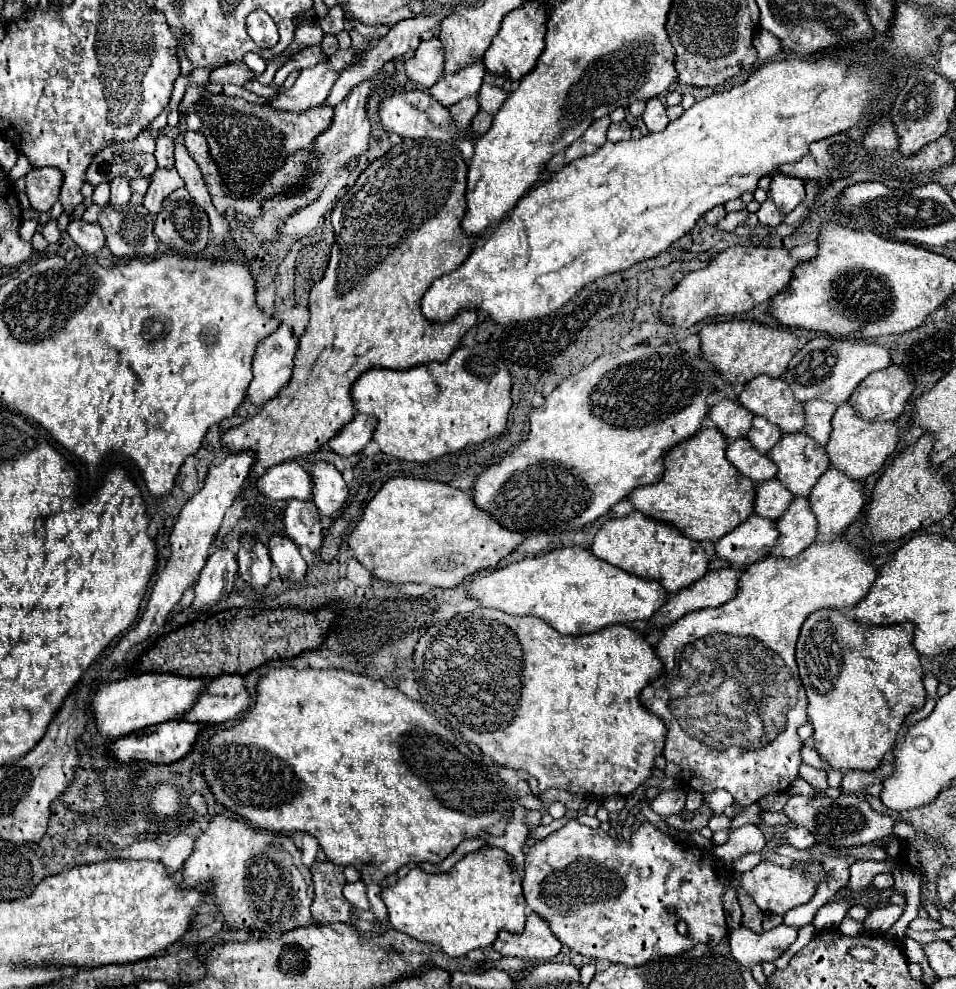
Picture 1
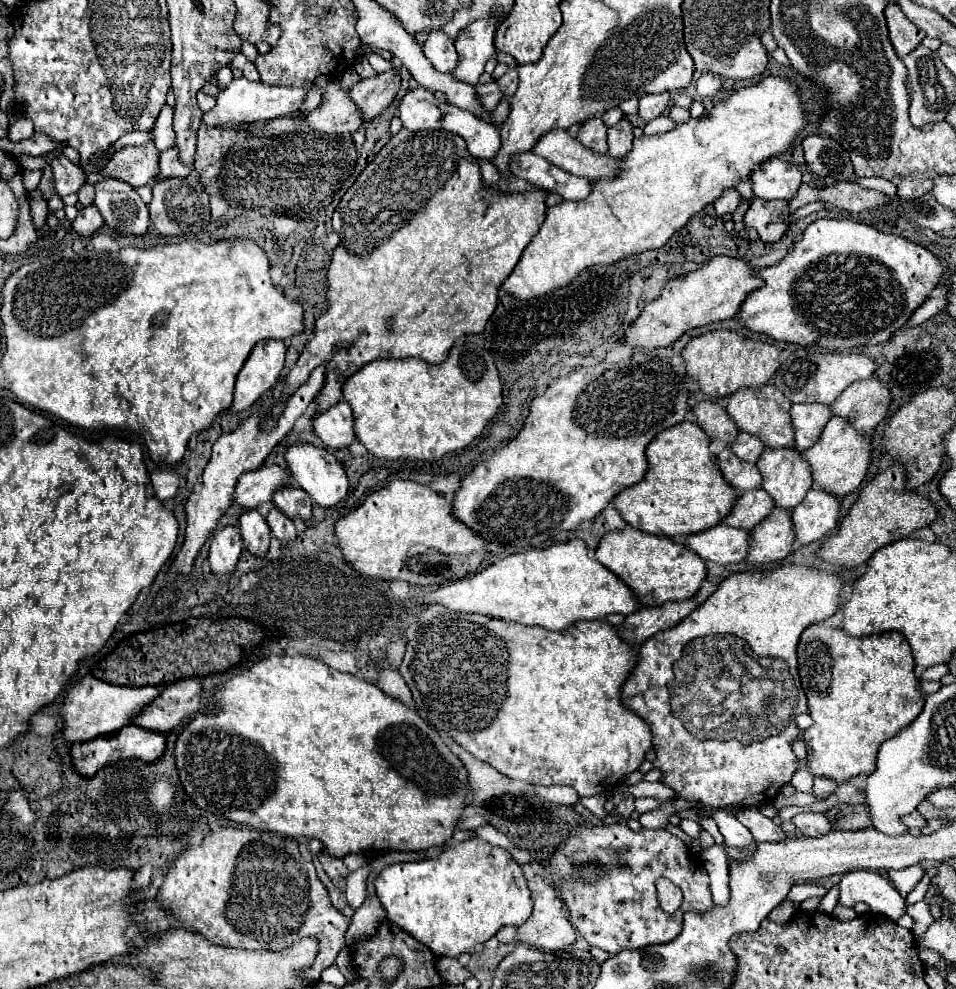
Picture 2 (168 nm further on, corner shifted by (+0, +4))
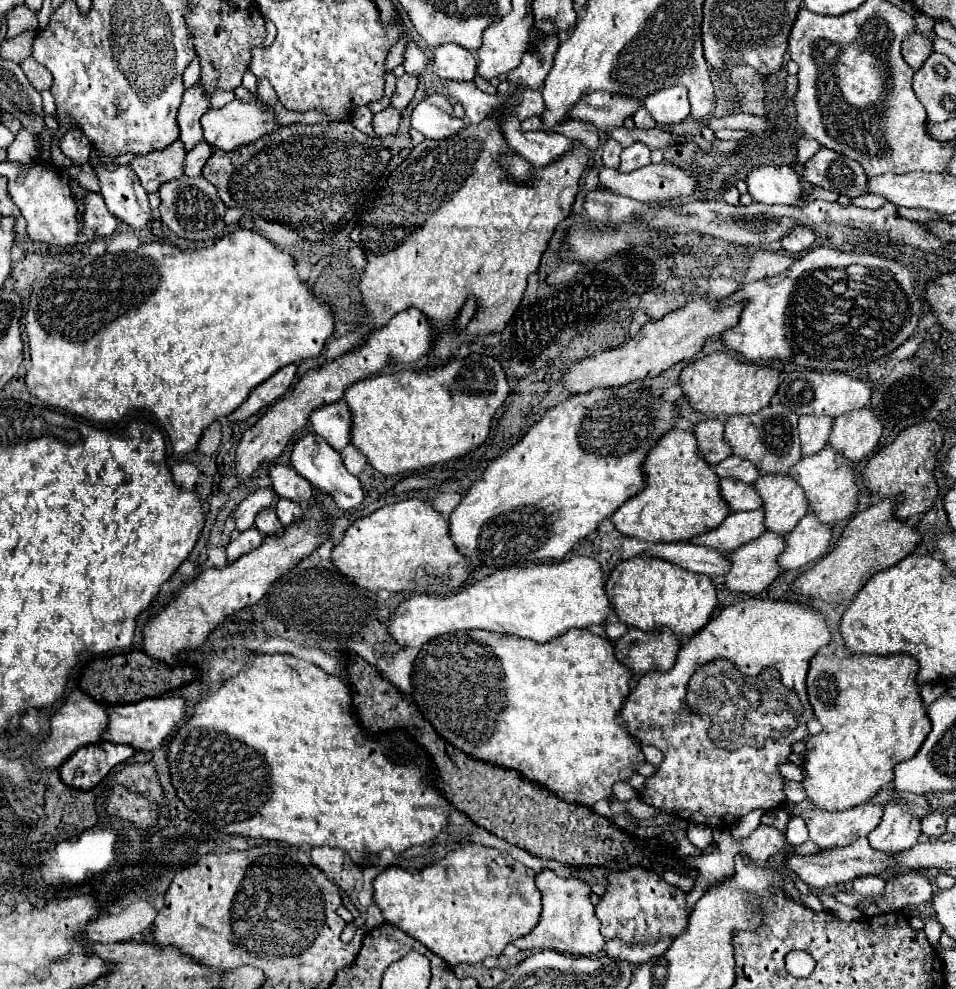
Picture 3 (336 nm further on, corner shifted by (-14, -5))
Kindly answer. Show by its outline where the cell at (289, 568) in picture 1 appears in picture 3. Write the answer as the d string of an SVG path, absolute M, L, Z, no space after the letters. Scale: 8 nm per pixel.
M279 499L275 509L277 509L277 517L283 523L283 527L291 525L293 521L299 521L299 515L303 515L303 507L295 505L295 501L291 499Z

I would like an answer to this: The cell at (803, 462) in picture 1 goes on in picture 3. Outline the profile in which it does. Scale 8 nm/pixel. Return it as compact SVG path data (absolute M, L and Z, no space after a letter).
M759 475L753 487L763 501L765 527L771 533L787 535L807 513L807 499L803 497L803 491L787 475L783 477Z

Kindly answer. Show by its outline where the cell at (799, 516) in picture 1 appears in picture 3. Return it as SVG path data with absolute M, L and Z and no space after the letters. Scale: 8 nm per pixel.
M763 533L761 537L757 537L755 541L739 547L737 551L731 551L727 555L731 567L725 573L725 585L729 591L737 591L737 593L751 593L757 595L761 593L765 587L769 587L775 577L781 573L779 565L775 565L775 557L779 557L779 553L783 551L783 537L775 537L775 533Z

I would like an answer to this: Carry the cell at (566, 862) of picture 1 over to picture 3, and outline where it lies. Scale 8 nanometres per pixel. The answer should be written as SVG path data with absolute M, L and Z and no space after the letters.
M631 867L621 873L607 875L607 893L595 907L601 921L601 933L605 939L623 939L625 943L657 941L661 937L679 937L687 927L685 893L669 885L657 871L645 871L643 867Z

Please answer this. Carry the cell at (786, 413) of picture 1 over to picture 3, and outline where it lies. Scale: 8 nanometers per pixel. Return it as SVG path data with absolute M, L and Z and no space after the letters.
M783 405L765 407L755 415L733 415L725 423L723 433L725 443L731 447L733 455L749 459L761 475L787 475L787 471L801 459L797 415L787 411Z

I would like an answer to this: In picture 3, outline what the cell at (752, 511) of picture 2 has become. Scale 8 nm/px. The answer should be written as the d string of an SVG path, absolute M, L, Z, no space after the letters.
M755 509L747 513L731 513L719 527L693 537L691 543L705 545L723 553L731 553L741 545L753 541L761 533L765 533L763 509Z

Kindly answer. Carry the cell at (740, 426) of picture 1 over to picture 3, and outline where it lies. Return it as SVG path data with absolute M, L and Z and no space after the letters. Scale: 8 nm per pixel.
M707 419L701 421L695 427L695 437L697 437L697 447L699 453L703 455L703 459L709 465L717 465L719 461L723 461L725 457L731 455L731 449L727 449L727 445L723 445L723 421L719 419Z

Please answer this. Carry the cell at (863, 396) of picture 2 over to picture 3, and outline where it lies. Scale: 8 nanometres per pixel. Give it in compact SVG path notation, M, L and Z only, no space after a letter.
M863 407L857 413L847 413L833 421L827 447L835 449L849 461L861 461L875 449L881 431L883 427L875 421L875 415L871 415L869 407Z

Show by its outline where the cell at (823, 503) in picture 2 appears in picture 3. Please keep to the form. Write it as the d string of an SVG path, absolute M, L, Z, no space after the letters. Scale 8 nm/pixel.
M807 513L791 533L785 535L785 549L777 563L783 571L805 567L811 561L821 559L827 553L831 541L831 527L817 521L813 513Z

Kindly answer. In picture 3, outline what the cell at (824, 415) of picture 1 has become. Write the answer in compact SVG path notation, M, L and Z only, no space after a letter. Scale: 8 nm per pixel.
M803 415L799 417L799 433L801 433L801 453L803 455L815 455L821 451L827 443L827 437L831 433L831 417L813 417Z

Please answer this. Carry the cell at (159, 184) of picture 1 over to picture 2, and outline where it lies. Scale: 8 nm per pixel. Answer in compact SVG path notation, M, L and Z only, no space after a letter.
M169 148L159 154L159 176L155 180L167 180L167 178L183 178L189 176L189 168L185 168L177 158L177 148Z

